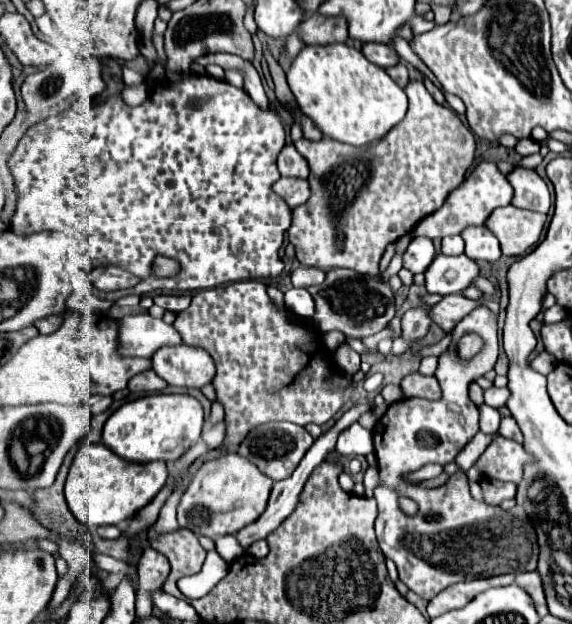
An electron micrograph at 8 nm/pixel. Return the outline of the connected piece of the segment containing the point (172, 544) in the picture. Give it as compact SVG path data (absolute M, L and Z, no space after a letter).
M185 528L175 534L161 536L157 542L151 542L151 546L165 554L171 562L171 574L163 584L163 590L173 596L183 596L177 588L177 580L197 574L201 570L205 560L205 548L199 544L197 536Z

